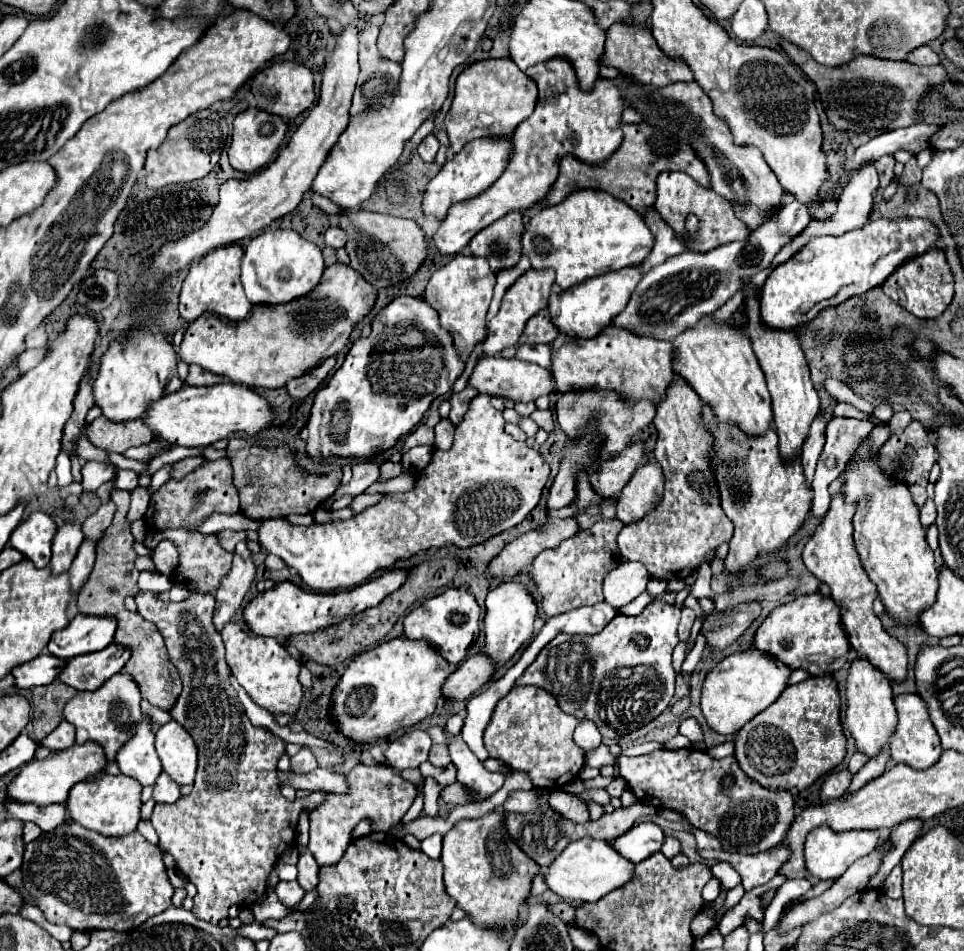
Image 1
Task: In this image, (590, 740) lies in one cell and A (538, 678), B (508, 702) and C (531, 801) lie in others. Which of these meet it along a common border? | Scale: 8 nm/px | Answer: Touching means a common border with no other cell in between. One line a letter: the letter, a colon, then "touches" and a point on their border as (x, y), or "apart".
A: touches (595, 725)
B: touches (575, 741)
C: apart

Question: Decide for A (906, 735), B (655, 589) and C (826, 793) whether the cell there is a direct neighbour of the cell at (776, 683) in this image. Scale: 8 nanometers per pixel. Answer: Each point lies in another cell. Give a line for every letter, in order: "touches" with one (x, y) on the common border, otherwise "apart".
A: apart
B: apart
C: apart

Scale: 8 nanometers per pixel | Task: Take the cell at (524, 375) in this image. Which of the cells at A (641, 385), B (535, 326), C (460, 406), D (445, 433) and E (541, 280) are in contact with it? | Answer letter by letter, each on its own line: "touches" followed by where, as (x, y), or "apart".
A: touches (552, 377)
B: apart
C: touches (473, 387)
D: apart
E: touches (490, 355)

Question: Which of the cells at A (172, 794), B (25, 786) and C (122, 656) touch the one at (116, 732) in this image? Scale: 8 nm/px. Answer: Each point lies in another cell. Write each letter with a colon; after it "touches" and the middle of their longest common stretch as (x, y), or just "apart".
A: apart
B: touches (96, 743)
C: touches (101, 685)

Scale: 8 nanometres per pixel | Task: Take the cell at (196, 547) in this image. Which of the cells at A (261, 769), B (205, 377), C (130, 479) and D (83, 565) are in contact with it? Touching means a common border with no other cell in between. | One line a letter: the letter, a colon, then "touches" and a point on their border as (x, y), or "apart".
A: touches (201, 592)
B: apart
C: apart
D: apart

